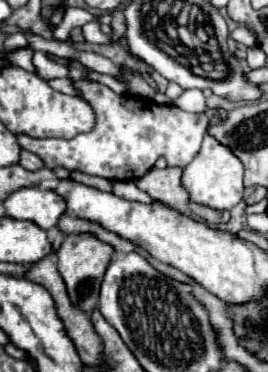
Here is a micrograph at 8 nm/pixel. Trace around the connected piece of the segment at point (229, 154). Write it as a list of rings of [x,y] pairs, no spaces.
[[[211,133],[205,135],[203,145],[199,155],[185,167],[183,171],[183,187],[189,191],[191,199],[203,205],[209,205],[213,209],[231,209],[237,203],[243,201],[243,163],[239,161],[239,157],[223,143],[219,143]]]

